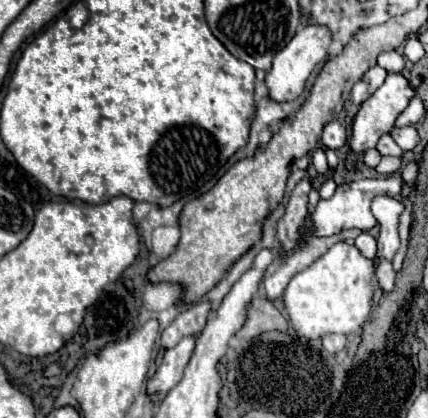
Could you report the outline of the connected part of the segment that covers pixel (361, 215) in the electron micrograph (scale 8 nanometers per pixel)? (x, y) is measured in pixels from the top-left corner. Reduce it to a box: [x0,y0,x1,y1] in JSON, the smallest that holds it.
[312,176,402,236]

